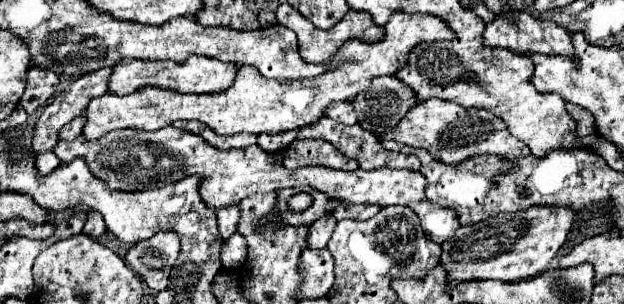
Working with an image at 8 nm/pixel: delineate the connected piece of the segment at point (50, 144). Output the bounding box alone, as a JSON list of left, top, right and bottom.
[32,67,111,175]

